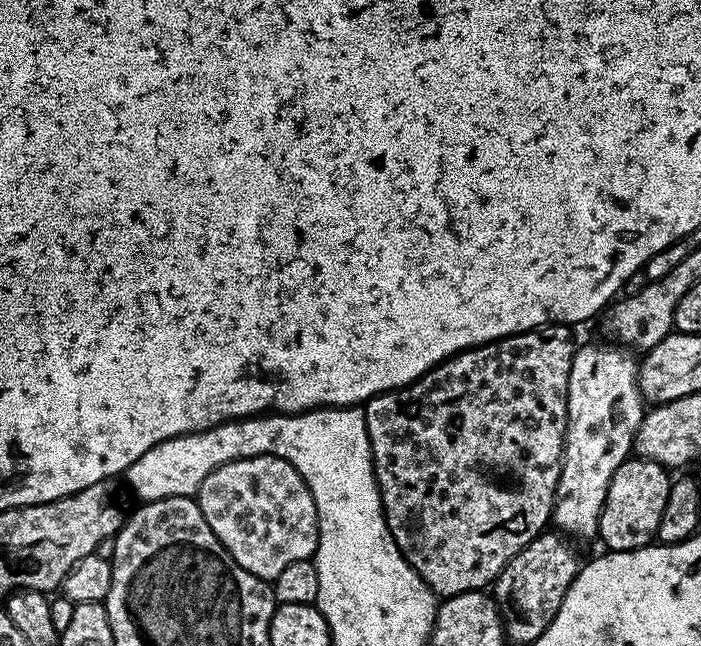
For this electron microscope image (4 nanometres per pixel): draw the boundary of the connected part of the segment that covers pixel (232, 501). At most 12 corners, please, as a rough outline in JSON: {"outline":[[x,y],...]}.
{"outline":[[277,456],[218,466],[198,503],[210,530],[269,582],[312,560],[318,510]]}

